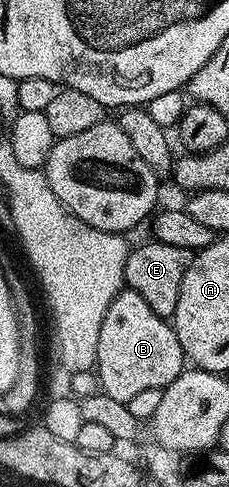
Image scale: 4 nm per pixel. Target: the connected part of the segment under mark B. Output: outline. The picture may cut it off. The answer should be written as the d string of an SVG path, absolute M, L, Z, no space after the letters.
M126 288L119 291L118 296L109 304L109 312L105 312L105 320L101 324L101 340L97 340L97 371L102 393L113 396L118 402L128 402L137 396L137 392L145 392L145 388L162 390L185 369L185 355L175 335L174 325L168 319L157 316L149 304L137 292Z

